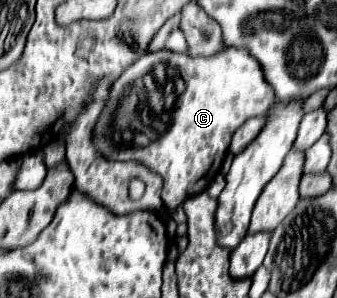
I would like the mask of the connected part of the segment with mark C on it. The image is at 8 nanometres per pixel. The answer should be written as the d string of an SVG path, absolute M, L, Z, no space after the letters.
M224 49L212 57L148 53L112 83L110 99L94 125L94 147L106 159L138 161L156 171L162 177L164 207L174 211L188 197L206 191L220 171L234 131L250 117L264 117L274 101L262 67L246 49Z

